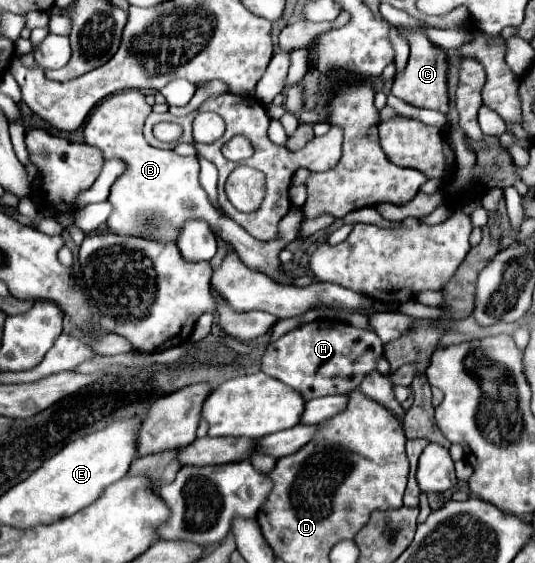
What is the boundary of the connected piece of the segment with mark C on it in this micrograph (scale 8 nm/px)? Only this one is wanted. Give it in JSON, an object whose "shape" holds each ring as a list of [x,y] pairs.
{"shape":[[[398,30],[398,34],[408,42],[410,58],[408,58],[404,72],[398,78],[394,78],[392,94],[410,106],[430,108],[430,110],[438,110],[446,114],[448,112],[448,56],[446,56],[446,50],[440,46],[434,46],[422,32]]]}

